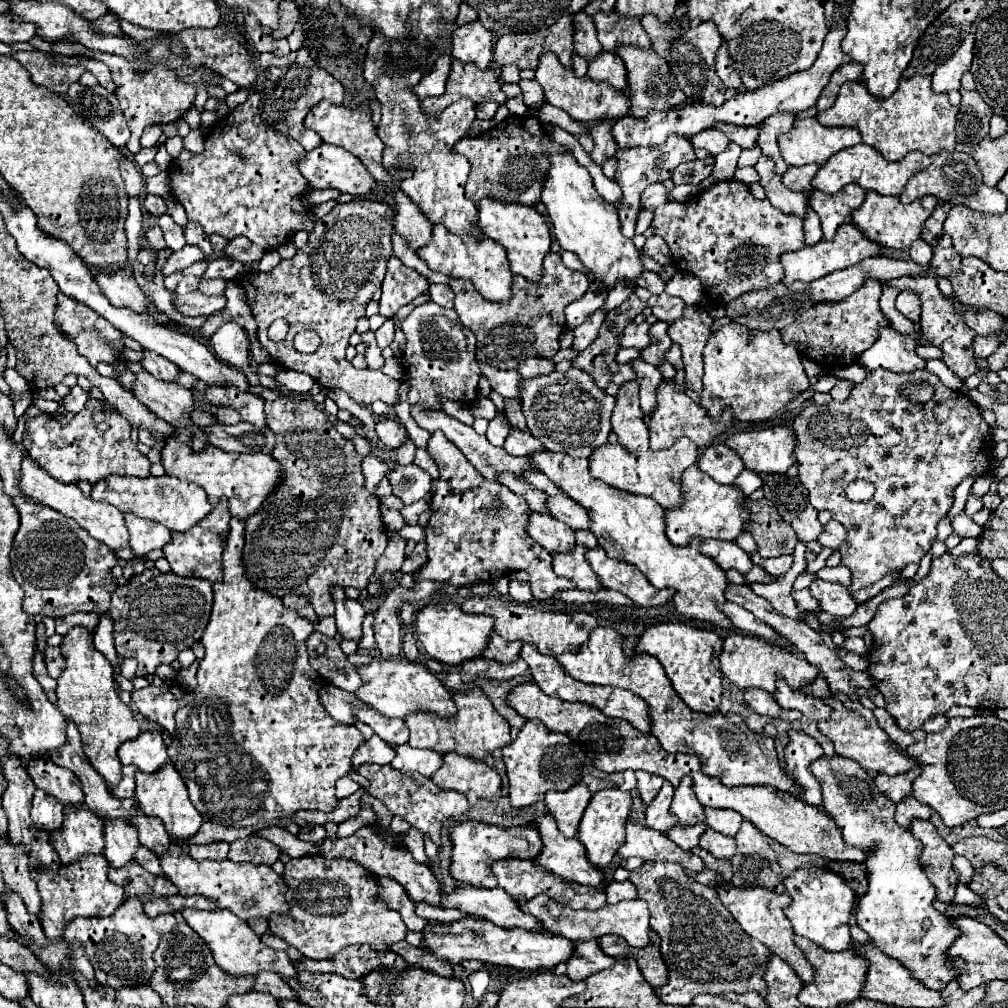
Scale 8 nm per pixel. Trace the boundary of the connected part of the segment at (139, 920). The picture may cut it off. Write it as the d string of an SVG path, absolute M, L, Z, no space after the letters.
M138 898L126 900L112 916L94 916L94 918L74 918L66 932L64 940L68 944L80 942L88 960L92 962L96 970L96 980L102 986L112 986L114 990L120 988L136 988L136 986L148 986L152 980L152 974L156 970L154 962L154 950L164 938L164 934L172 932L176 926L176 918L172 914L162 914L160 918L152 920L144 914L142 902Z

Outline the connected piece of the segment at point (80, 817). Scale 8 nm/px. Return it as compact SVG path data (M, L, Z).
M84 804L78 808L64 808L64 824L58 832L52 834L52 846L58 852L62 864L74 862L84 854L102 854L104 852L104 820L94 816Z

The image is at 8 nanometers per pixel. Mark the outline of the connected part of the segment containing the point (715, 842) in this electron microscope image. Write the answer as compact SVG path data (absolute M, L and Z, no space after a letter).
M708 828L702 838L700 838L700 846L704 850L708 850L714 858L724 858L724 860L732 860L732 856L736 854L736 842L734 838L728 838L712 828Z

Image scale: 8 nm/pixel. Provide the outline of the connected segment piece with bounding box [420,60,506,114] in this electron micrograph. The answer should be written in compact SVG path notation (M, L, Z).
M452 60L452 70L446 82L446 92L442 96L422 100L420 106L424 114L440 114L440 110L450 106L452 102L458 102L460 98L470 98L474 104L480 104L484 100L496 100L500 104L506 102L506 96L500 90L496 68L482 72L472 64Z

